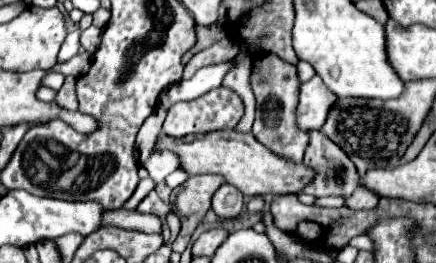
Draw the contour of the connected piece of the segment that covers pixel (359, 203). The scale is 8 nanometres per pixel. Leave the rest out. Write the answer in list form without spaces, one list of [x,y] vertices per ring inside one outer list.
[[[358,187],[352,197],[346,199],[346,205],[352,209],[374,209],[378,205],[378,195],[368,187]]]

